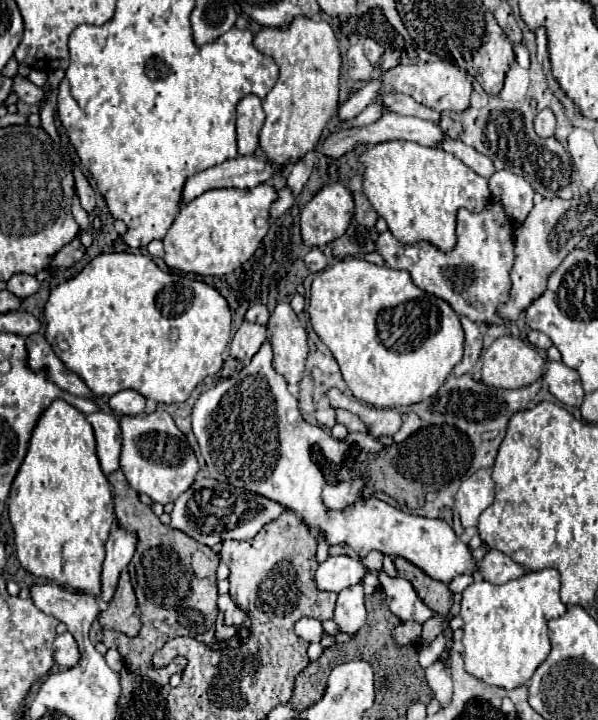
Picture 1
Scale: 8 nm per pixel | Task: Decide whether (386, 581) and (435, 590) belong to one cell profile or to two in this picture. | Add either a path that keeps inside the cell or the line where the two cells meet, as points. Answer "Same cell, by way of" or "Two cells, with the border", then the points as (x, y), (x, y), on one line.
Two cells, with the border (398, 576), (408, 579), (413, 584), (417, 595), (434, 614)

